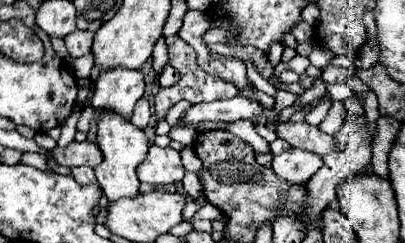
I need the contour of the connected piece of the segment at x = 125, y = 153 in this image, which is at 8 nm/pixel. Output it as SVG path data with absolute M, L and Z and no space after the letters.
M93 108L93 112L97 114L97 146L103 154L103 162L95 166L95 174L103 194L109 198L109 202L115 202L123 196L137 196L141 182L137 178L135 168L143 162L149 148L145 132L107 108Z

